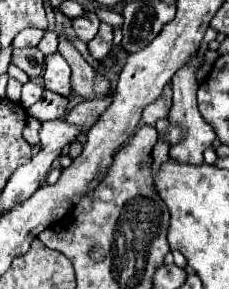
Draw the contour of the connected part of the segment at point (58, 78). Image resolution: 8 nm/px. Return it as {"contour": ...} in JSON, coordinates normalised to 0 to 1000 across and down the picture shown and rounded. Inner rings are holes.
{"contour":[[[262,180],[201,201],[192,235],[192,304],[218,318],[245,318],[262,332],[306,332],[306,228],[262,194]]]}

